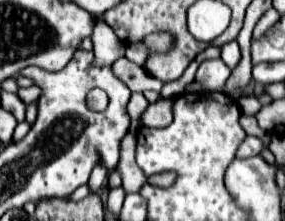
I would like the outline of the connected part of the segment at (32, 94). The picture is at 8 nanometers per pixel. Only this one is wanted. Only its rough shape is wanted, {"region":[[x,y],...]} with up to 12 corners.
{"region":[[36,85],[19,88],[17,95],[26,105],[37,102],[41,89]]}

